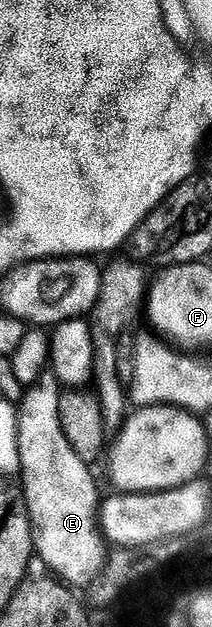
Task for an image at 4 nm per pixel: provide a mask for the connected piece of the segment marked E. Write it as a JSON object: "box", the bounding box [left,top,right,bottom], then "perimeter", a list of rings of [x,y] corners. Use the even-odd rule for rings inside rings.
{"box":[17,373,107,588],"perimeter":[[[46,373],[41,379],[26,390],[25,396],[17,407],[17,440],[19,441],[20,486],[26,507],[29,510],[29,521],[33,527],[33,546],[36,558],[42,559],[50,567],[52,574],[60,582],[70,588],[88,588],[102,576],[107,560],[107,540],[99,522],[99,498],[97,499],[97,483],[93,480],[90,464],[79,461],[75,449],[67,441],[63,433],[63,425],[59,421],[59,401],[63,387],[52,374]]]}

